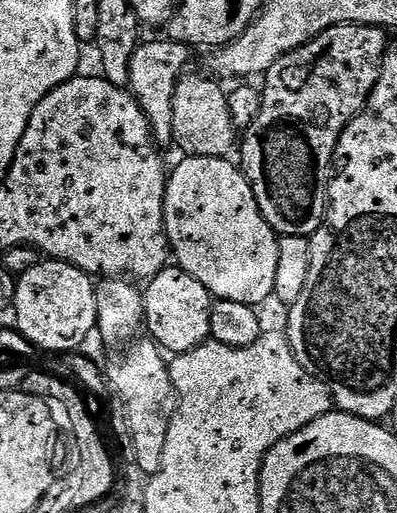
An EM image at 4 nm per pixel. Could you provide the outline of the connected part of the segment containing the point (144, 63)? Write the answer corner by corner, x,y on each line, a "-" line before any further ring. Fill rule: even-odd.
168,38
148,40
138,44
135,54
131,58
131,74
127,88
137,99
143,114
149,120
153,131
153,141
157,144
158,149
165,150
165,147
170,147
173,139
173,113
167,110
167,98
172,97
178,80
188,69
185,67
188,66
189,59
195,56
195,52
187,45

